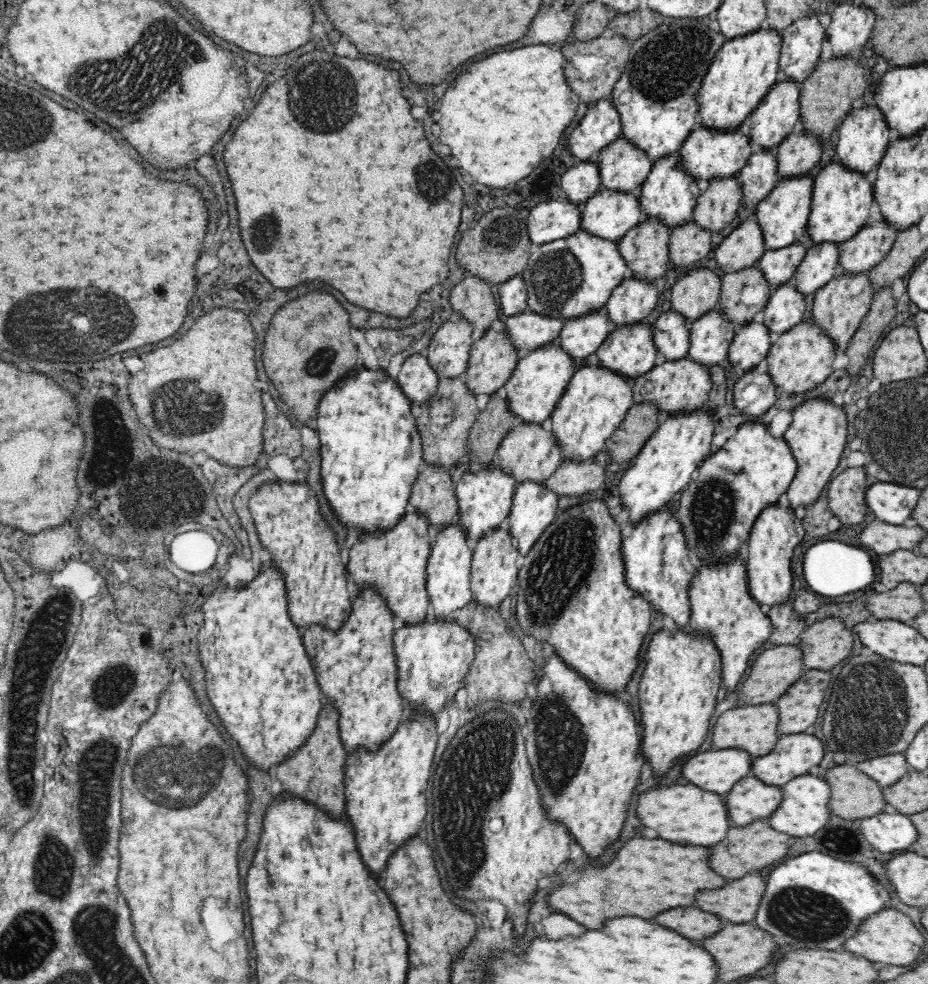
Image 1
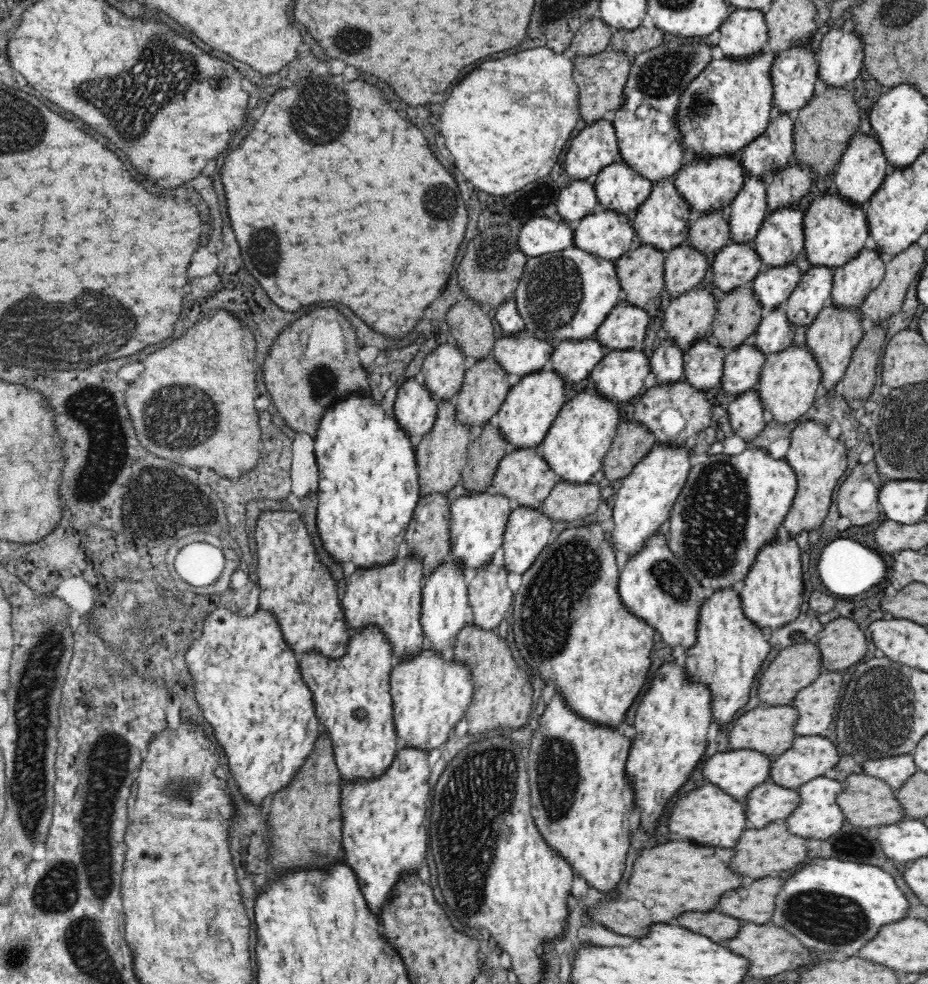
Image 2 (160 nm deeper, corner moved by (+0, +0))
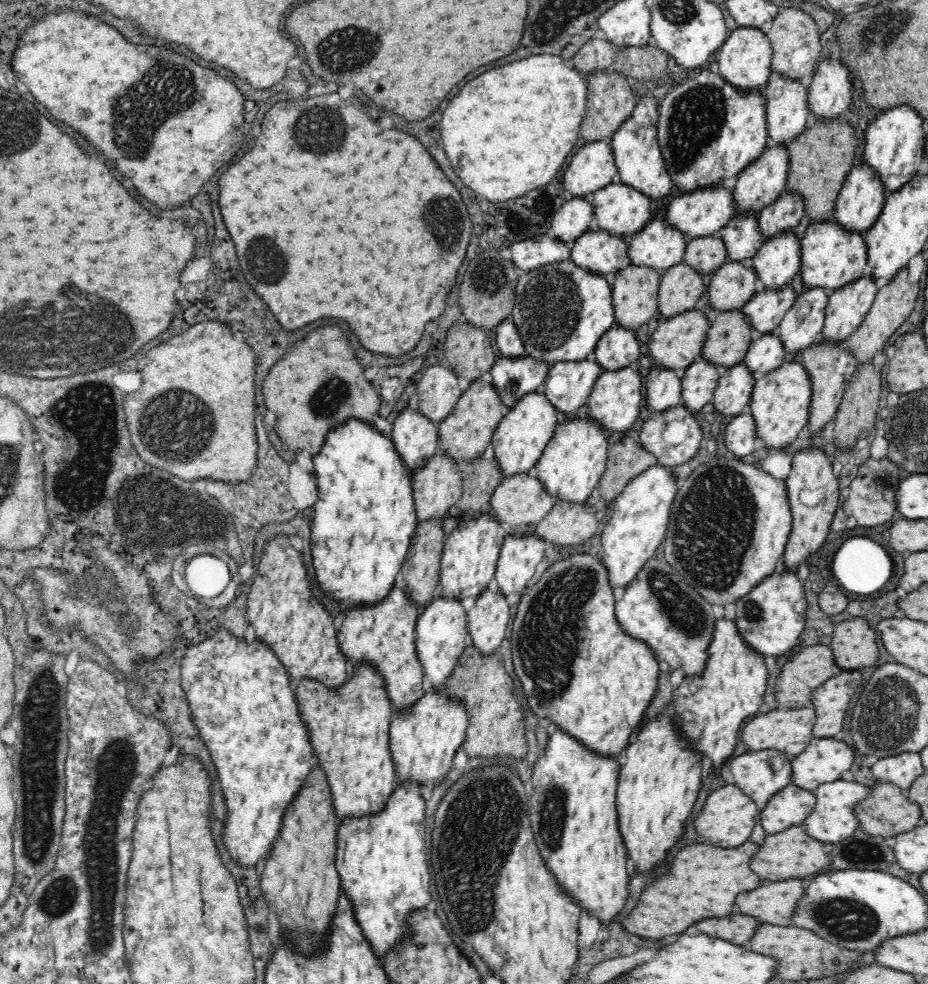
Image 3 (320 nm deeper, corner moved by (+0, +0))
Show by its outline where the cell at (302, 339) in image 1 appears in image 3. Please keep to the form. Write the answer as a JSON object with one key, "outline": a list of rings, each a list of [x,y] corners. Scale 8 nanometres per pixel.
{"outline":[[[322,326],[298,342],[264,378],[264,403],[266,409],[276,416],[277,434],[286,450],[295,454],[306,451],[314,458],[326,440],[326,434],[338,424],[350,420],[348,416],[358,416],[358,420],[376,428],[374,418],[381,408],[382,399],[371,380],[365,378],[360,364],[352,362],[350,366],[350,348],[350,342],[338,326]]]}

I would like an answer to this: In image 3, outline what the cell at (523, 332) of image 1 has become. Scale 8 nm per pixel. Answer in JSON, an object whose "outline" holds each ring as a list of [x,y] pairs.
{"outline":[[[524,356],[517,359],[497,358],[492,366],[493,388],[500,398],[501,404],[510,410],[524,396],[532,392],[540,392],[549,372],[544,361]]]}

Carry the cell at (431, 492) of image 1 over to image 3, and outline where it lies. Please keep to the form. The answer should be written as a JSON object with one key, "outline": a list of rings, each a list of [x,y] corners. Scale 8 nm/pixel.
{"outline":[[[430,519],[417,525],[406,560],[395,578],[395,586],[402,588],[408,598],[414,601],[416,608],[425,606],[432,600],[434,590],[439,584],[440,565],[444,548],[444,531],[448,527],[446,520]]]}

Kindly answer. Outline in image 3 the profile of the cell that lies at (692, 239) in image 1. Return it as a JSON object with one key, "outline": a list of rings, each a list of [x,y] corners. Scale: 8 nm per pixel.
{"outline":[[[682,262],[660,276],[657,310],[664,320],[671,319],[694,309],[702,292],[702,276]]]}

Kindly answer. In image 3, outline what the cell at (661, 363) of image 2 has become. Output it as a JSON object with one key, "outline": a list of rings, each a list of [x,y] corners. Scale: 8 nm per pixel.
{"outline":[[[656,368],[648,374],[647,384],[646,408],[652,415],[682,404],[681,378],[677,372]]]}

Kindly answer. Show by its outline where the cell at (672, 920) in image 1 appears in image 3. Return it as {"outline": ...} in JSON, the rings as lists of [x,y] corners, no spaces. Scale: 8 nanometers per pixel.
{"outline":[[[732,914],[726,918],[710,918],[702,920],[696,924],[696,928],[708,936],[716,936],[722,940],[728,940],[732,944],[746,944],[758,928],[756,918],[752,916],[742,916],[742,914]]]}

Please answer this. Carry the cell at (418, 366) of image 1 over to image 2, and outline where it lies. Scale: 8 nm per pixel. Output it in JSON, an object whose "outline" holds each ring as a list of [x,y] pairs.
{"outline":[[[419,377],[404,382],[397,391],[393,412],[396,423],[414,444],[422,442],[428,434],[432,434],[437,402],[433,402]]]}

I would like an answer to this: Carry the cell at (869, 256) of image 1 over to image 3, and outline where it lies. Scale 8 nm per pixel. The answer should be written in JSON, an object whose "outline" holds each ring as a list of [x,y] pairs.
{"outline":[[[870,276],[829,292],[819,342],[840,345],[850,338],[867,317],[877,292],[876,283]]]}

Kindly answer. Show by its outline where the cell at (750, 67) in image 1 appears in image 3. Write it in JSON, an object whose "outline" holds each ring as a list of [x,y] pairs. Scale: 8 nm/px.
{"outline":[[[709,70],[667,90],[660,99],[656,128],[658,147],[664,159],[664,169],[672,179],[673,193],[686,194],[717,184],[732,184],[748,165],[756,162],[769,147],[765,104],[763,93],[754,91],[744,95],[742,91],[726,83],[719,74]]]}

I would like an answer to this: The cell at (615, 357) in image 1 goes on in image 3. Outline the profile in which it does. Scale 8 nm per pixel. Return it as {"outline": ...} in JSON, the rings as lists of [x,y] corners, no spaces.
{"outline":[[[634,366],[620,369],[618,372],[603,372],[594,384],[594,390],[586,404],[586,409],[582,411],[581,416],[600,426],[612,441],[626,434],[632,434],[633,424],[638,420],[640,400],[643,398],[642,376],[638,371],[637,366]]]}

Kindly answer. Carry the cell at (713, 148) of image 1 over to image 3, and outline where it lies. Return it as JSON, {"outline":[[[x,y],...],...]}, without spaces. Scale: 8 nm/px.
{"outline":[[[717,184],[713,187],[706,187],[695,190],[692,193],[673,194],[666,202],[664,217],[670,227],[686,237],[686,240],[699,239],[718,235],[721,228],[724,228],[732,219],[734,214],[734,199],[732,199],[732,184]]]}

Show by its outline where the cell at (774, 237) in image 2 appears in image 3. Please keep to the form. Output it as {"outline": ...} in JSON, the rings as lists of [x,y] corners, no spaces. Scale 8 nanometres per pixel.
{"outline":[[[792,231],[768,239],[751,258],[750,264],[764,289],[780,290],[794,280],[801,266],[801,244]]]}

